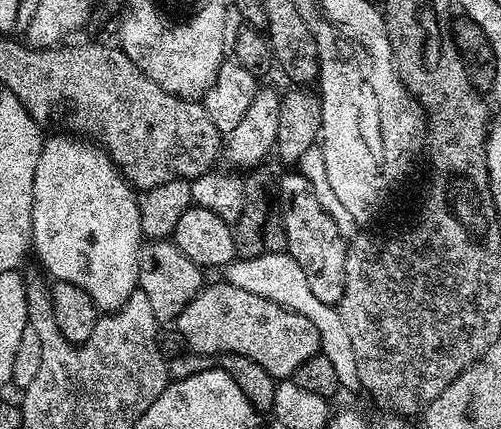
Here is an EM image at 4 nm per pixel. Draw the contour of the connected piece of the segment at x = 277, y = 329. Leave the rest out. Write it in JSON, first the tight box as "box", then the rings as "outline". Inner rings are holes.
{"box":[176,283,320,379],"outline":[[[232,283],[203,287],[192,303],[180,311],[176,328],[184,335],[189,352],[209,357],[220,353],[244,355],[260,363],[276,379],[293,378],[300,363],[308,363],[308,359],[320,352],[320,331],[307,317]]]}

